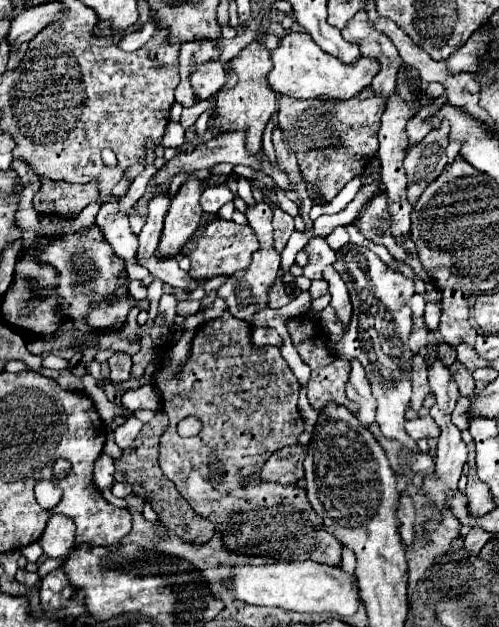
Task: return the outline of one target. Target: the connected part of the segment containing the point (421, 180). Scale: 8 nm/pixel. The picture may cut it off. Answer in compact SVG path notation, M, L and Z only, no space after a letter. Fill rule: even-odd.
M441 125L441 129L433 129L421 145L413 145L409 149L403 167L407 171L409 179L409 203L413 205L419 195L425 191L425 187L437 179L437 175L447 165L447 141L449 137L449 125Z

